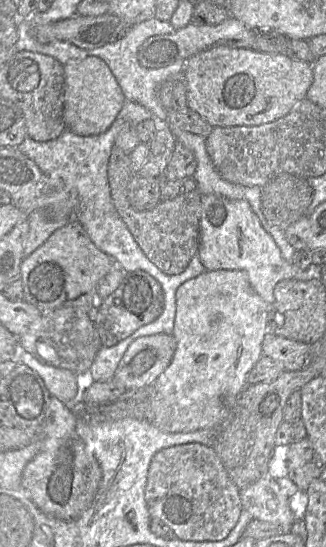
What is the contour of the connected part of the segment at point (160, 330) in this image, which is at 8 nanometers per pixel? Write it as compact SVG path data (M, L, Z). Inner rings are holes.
M126 101L111 126L101 134L80 136L66 129L57 138L45 142L35 141L27 135L17 147L21 153L33 160L44 174L61 179L68 188L77 191L78 204L75 207L75 217L73 218L81 223L90 240L99 250L113 258L117 267L125 273L134 271L148 273L161 285L164 293L164 309L158 318L140 327L116 345L100 348L89 369L89 378L94 382L108 382L114 378L124 353L134 340L155 334L171 334L176 314L176 291L178 287L206 271L196 254L180 274L164 274L145 255L112 204L107 168L116 137L124 122L137 125L139 122L151 118L153 116L148 109L140 104Z

